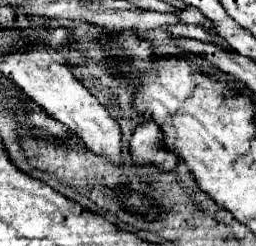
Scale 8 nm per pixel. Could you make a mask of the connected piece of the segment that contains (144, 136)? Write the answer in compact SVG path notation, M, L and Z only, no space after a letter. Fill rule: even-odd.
M144 121L136 127L130 139L130 151L136 163L156 163L164 171L176 167L176 155L164 145L164 133L154 121Z

